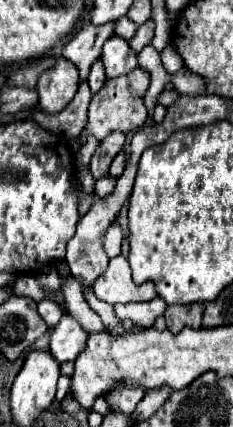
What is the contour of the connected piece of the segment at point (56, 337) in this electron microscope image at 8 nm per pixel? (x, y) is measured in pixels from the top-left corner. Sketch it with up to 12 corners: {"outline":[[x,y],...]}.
{"outline":[[70,316],[48,330],[58,362],[76,360],[88,332]]}

